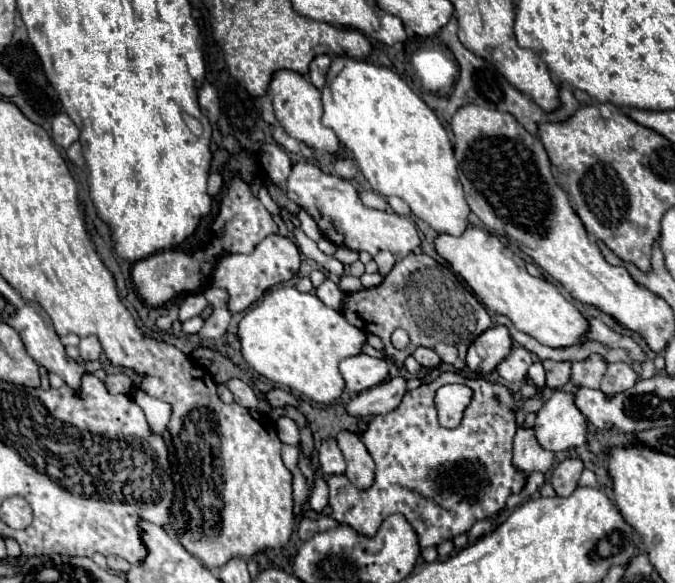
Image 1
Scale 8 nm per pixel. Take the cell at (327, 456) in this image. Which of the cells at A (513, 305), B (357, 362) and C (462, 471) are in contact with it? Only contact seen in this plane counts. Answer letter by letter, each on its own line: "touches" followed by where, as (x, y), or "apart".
A: apart
B: apart
C: touches (335, 474)

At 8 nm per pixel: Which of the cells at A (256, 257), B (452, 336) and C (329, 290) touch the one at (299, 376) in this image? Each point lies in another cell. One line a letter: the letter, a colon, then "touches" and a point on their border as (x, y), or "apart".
A: touches (260, 297)
B: touches (350, 322)
C: touches (324, 302)

